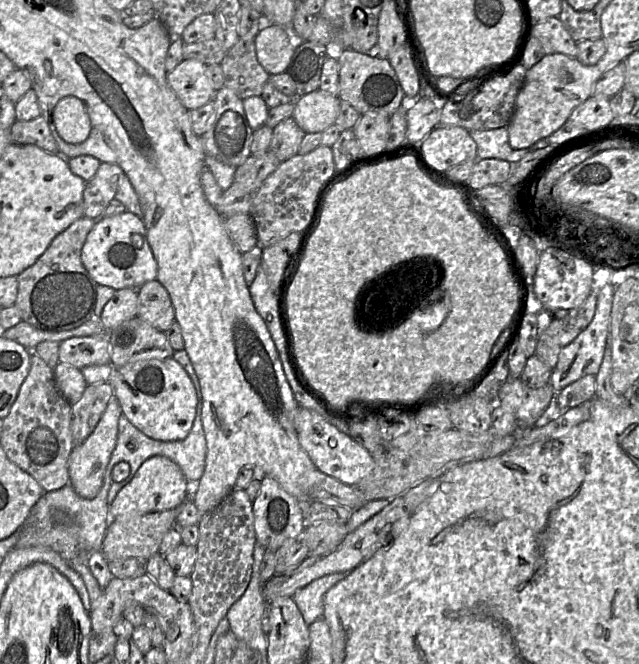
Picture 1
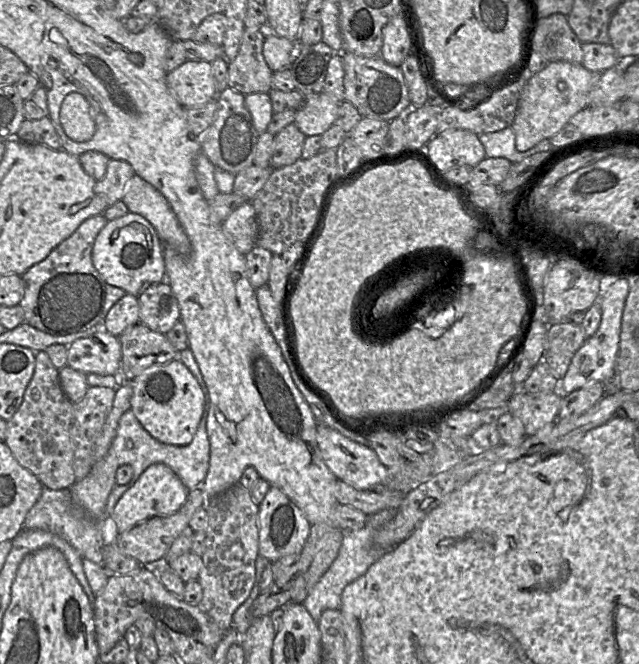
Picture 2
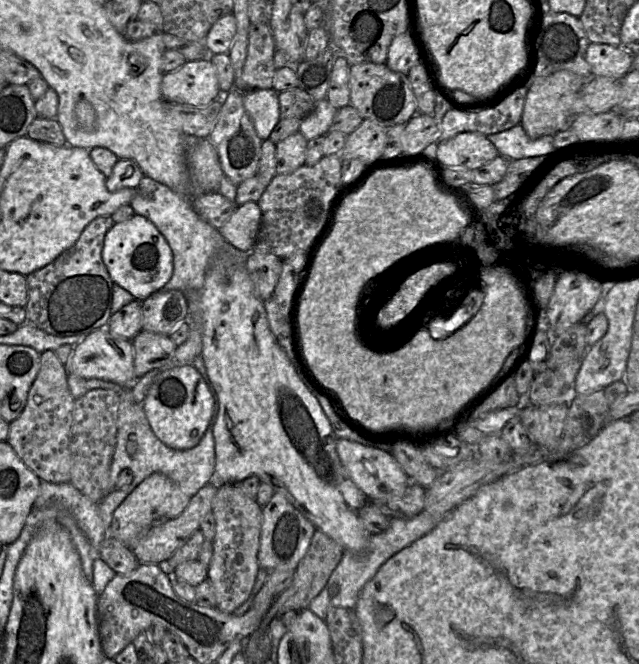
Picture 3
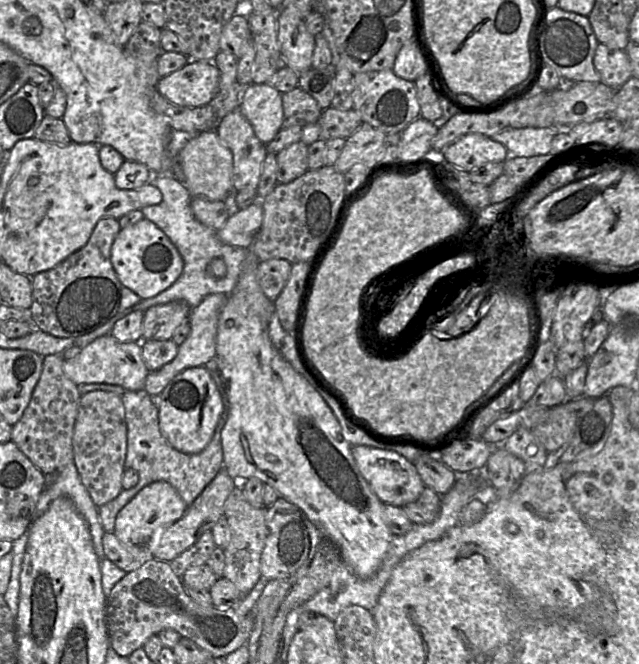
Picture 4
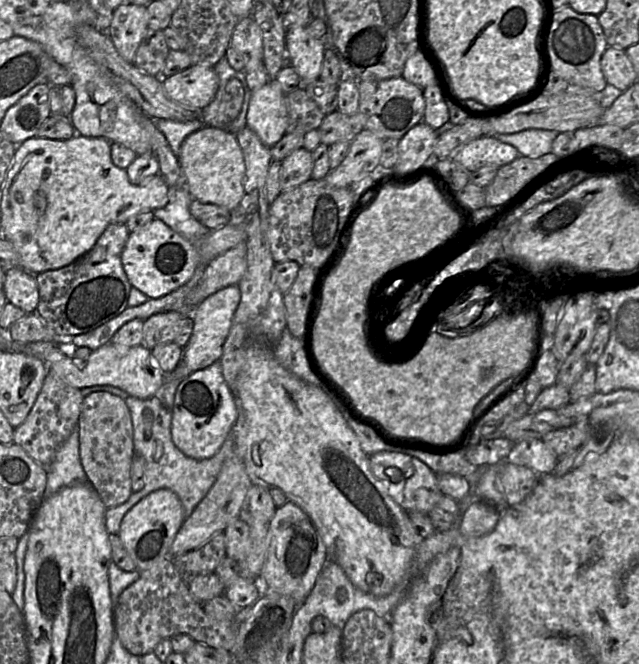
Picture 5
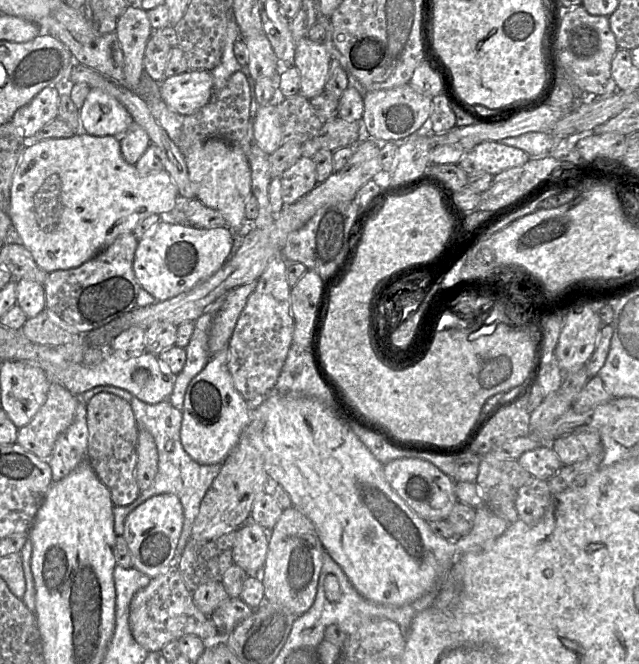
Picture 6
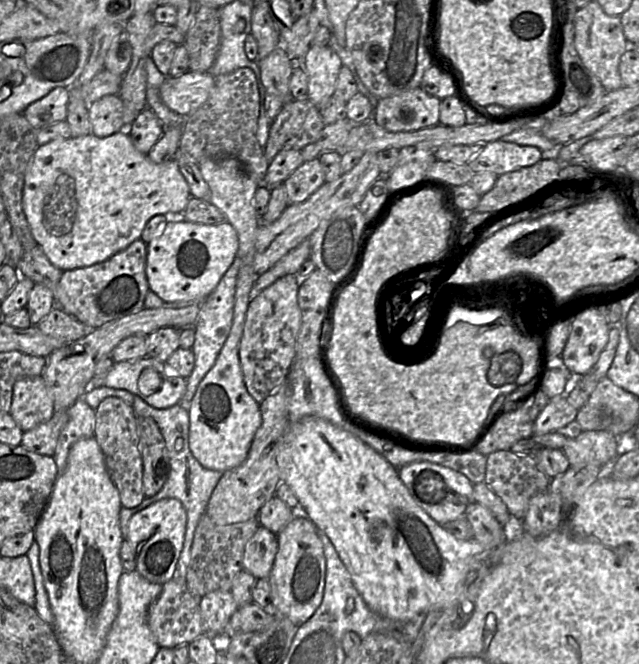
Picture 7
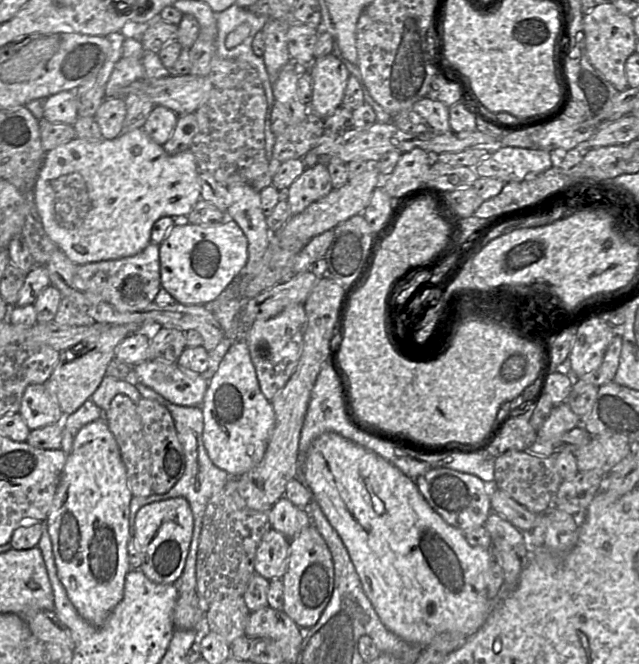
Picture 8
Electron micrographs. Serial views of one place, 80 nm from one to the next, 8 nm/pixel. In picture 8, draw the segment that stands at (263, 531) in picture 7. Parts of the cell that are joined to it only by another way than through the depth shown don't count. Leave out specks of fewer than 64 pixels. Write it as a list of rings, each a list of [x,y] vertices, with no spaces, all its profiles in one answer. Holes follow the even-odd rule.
[[[274,529],[262,537],[255,555],[255,573],[270,580],[285,573],[289,556],[290,539]]]

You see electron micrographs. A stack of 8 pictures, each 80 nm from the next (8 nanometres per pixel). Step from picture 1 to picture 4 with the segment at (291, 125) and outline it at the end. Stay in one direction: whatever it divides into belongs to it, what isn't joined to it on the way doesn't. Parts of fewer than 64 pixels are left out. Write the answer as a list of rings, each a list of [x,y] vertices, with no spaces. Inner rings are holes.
[[[302,141],[281,150],[276,159],[278,184],[288,184],[309,170],[308,146]]]

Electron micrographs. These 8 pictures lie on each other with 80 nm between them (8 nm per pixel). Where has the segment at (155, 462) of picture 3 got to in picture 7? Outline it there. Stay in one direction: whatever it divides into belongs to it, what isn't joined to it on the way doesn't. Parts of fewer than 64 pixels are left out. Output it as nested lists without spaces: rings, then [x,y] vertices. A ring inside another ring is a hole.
[[[134,396],[132,408],[136,417],[151,417],[157,423],[169,451],[171,469],[165,484],[157,494],[145,498],[137,507],[127,509],[134,515],[154,502],[165,498],[173,498],[181,501],[187,512],[187,524],[183,549],[177,562],[173,578],[178,578],[178,581],[185,581],[196,527],[202,515],[205,513],[211,494],[224,472],[204,468],[191,453],[189,448],[190,421],[188,410],[182,408],[180,405],[156,409],[146,404],[139,396]]]

